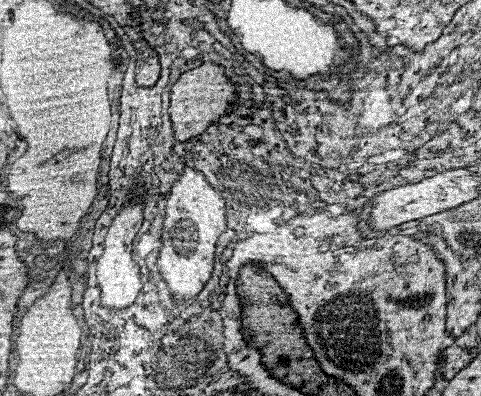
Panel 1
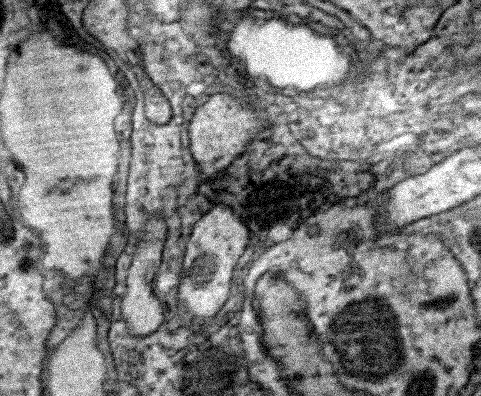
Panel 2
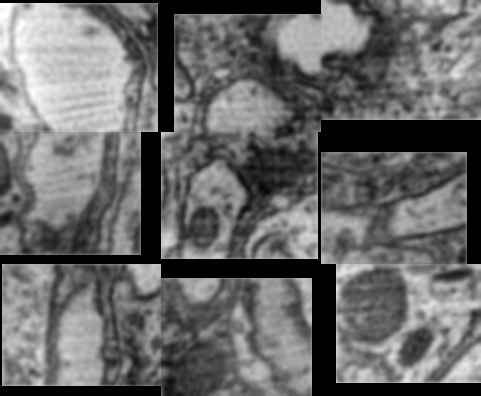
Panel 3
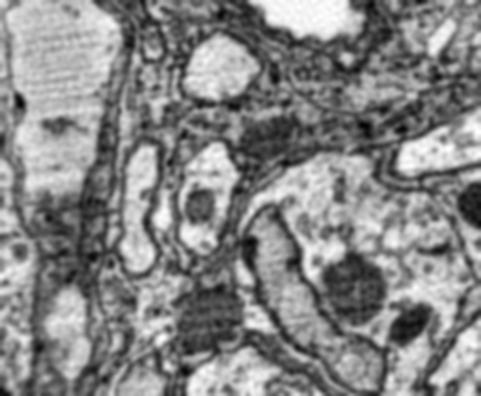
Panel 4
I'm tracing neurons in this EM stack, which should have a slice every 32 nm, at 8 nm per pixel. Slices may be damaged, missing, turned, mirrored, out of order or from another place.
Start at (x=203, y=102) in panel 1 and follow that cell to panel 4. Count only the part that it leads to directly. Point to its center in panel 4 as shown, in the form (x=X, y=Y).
(x=220, y=68)

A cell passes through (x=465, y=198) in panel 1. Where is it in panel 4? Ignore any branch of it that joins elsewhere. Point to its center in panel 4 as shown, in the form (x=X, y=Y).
(x=473, y=135)

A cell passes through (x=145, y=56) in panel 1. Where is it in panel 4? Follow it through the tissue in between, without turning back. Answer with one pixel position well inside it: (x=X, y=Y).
(x=153, y=44)

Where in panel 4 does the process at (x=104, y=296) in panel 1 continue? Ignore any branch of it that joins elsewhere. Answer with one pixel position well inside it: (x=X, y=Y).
(x=142, y=172)

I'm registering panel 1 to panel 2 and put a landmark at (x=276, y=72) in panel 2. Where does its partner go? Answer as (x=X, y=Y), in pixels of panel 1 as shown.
(x=270, y=51)

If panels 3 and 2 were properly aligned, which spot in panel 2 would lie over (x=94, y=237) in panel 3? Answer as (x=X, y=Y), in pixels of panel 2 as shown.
(x=112, y=282)

